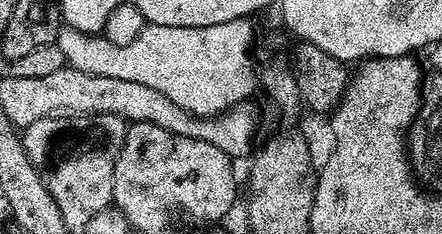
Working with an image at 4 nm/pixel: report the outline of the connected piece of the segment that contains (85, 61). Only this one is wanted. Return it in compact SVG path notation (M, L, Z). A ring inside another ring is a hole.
M251 19L218 22L218 26L202 26L201 28L183 28L182 26L162 26L148 24L126 46L114 46L103 35L79 32L67 26L61 27L56 36L56 45L64 53L67 67L82 70L82 74L102 74L106 78L122 78L125 82L140 82L142 86L150 86L150 90L158 90L182 110L195 116L209 117L232 108L235 104L243 104L249 99L252 87L257 87L258 72L254 67L254 40L252 44Z

